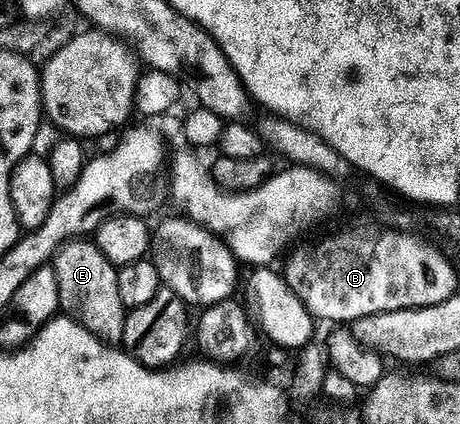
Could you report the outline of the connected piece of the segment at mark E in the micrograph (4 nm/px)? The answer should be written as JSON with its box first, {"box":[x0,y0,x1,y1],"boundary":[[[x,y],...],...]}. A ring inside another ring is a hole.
{"box":[53,239,129,343],"boundary":[[[72,239],[62,245],[55,254],[53,268],[57,275],[59,307],[64,314],[74,317],[108,343],[122,342],[127,314],[129,312],[121,299],[119,269],[91,239]]]}

